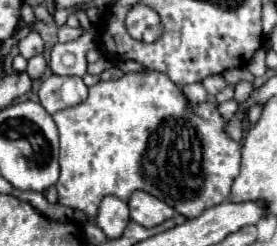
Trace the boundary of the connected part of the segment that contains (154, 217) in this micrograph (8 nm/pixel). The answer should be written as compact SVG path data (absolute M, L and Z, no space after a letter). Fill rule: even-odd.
M144 191L132 193L132 197L128 199L128 207L132 221L144 227L156 227L174 215L174 209L170 205Z

